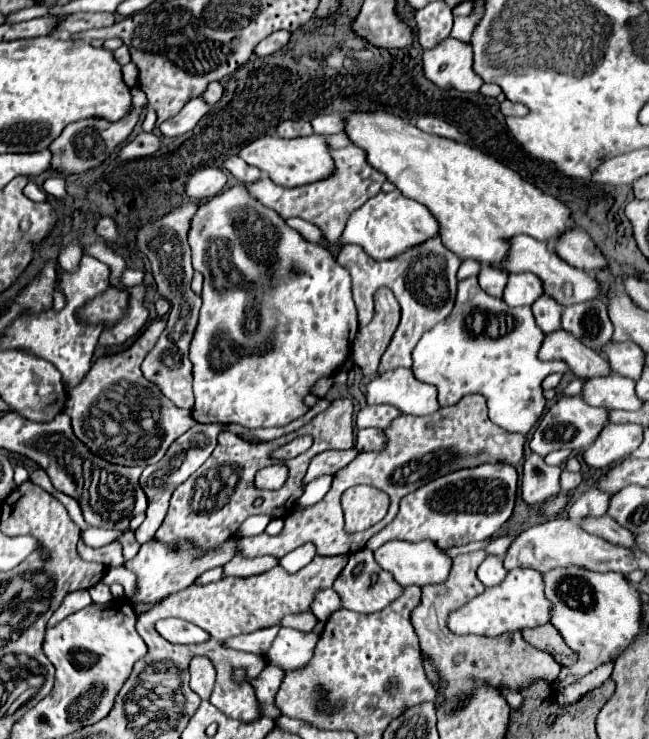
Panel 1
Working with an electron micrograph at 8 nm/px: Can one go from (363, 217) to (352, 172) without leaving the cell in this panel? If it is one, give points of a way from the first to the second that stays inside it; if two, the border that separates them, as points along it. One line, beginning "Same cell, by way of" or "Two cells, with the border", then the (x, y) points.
Two cells, with the border (338, 246), (340, 236), (344, 231), (344, 226), (350, 214), (361, 208), (370, 198), (377, 196), (381, 191)

